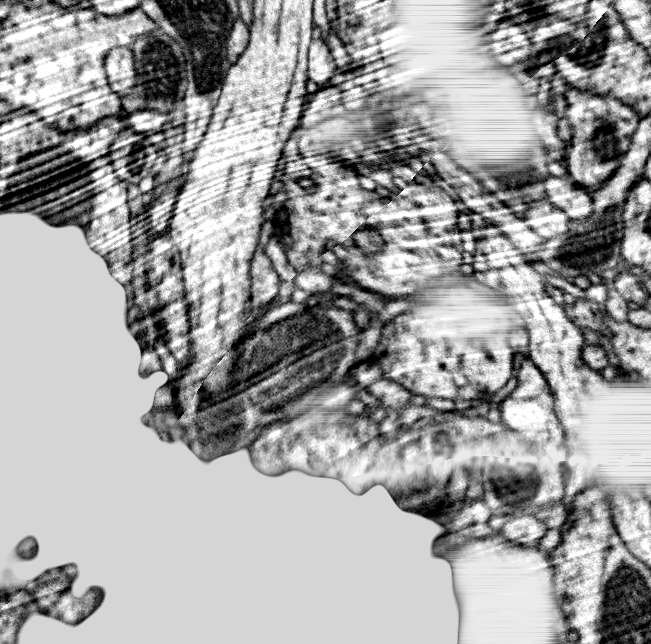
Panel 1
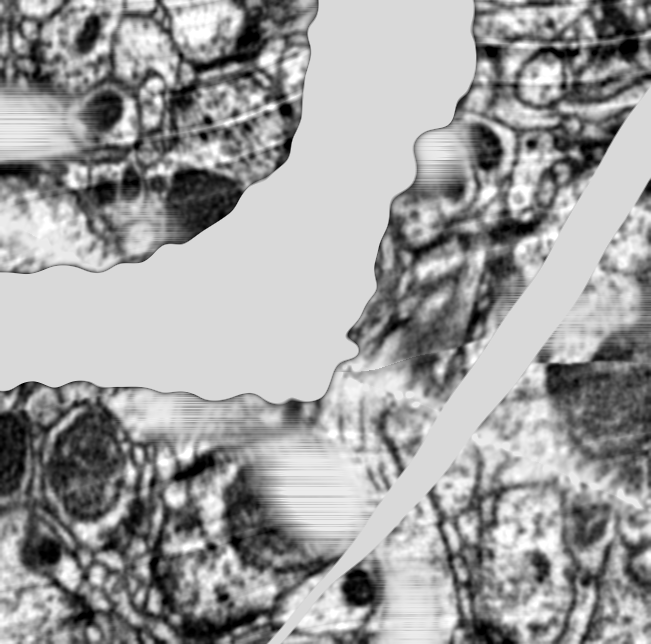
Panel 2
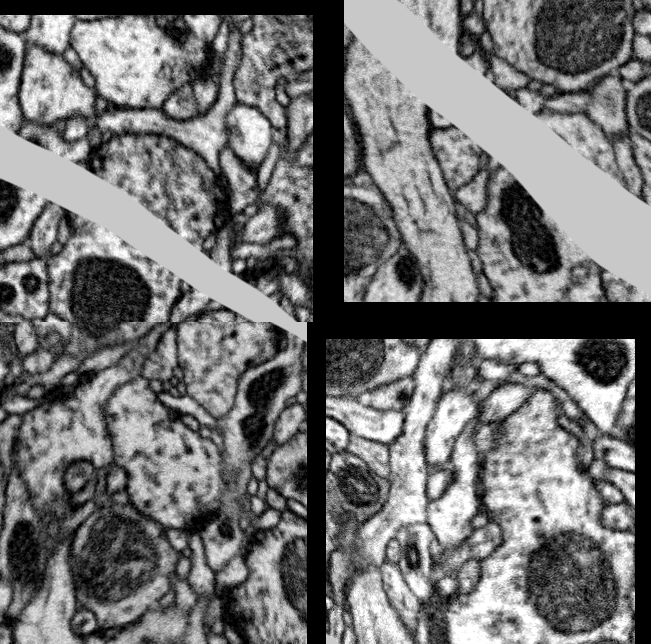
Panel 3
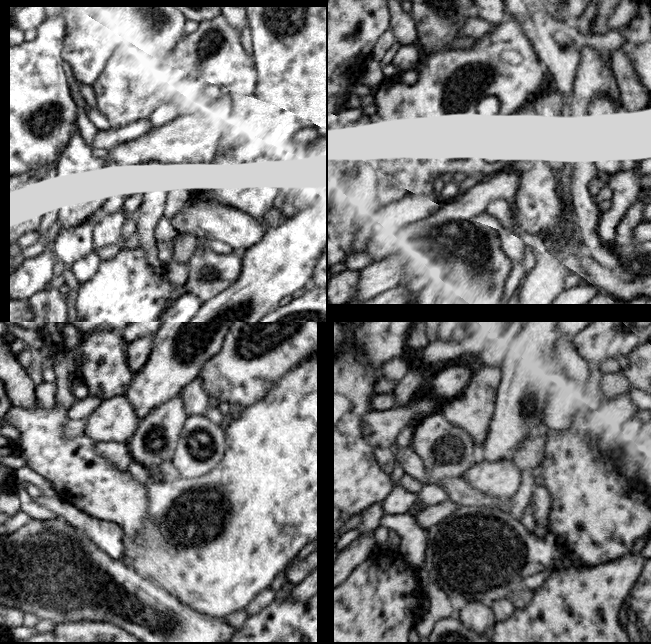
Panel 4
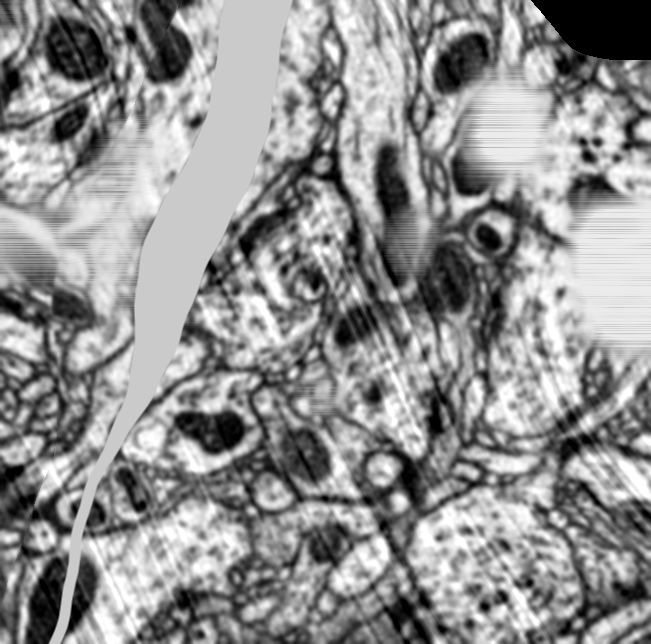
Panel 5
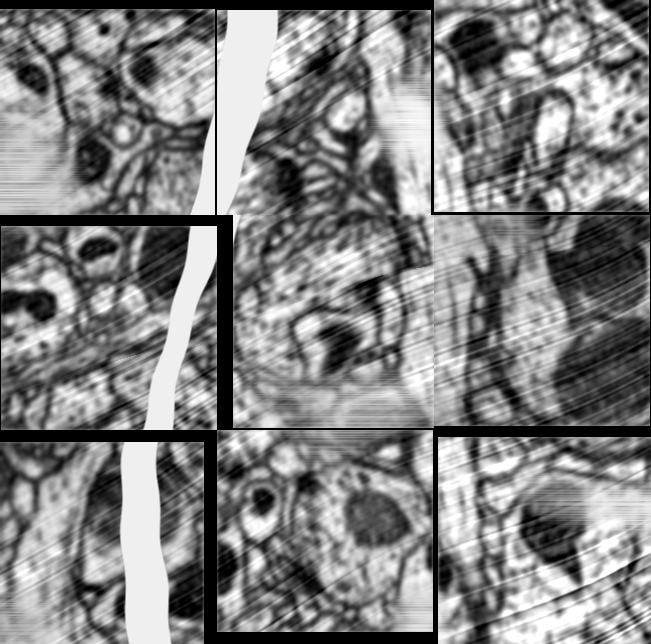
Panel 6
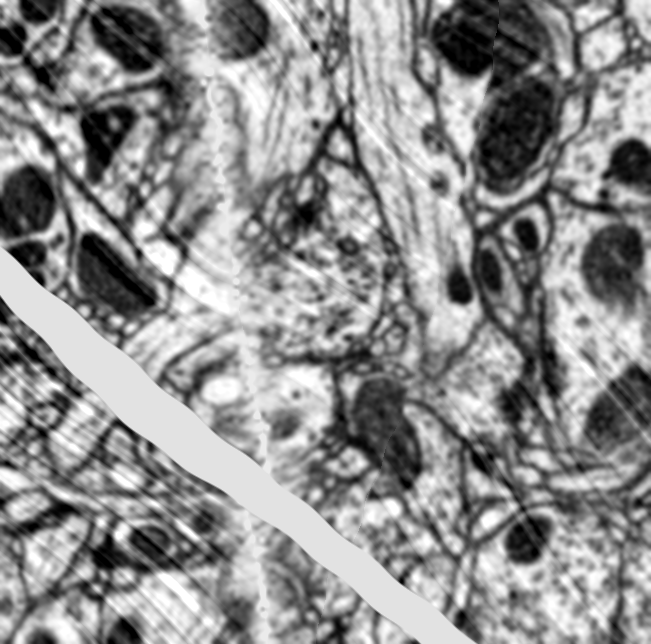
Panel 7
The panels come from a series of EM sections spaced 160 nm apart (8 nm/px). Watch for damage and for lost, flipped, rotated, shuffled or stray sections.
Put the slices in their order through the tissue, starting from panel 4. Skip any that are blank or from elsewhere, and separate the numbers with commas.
4, 5, 7, 1, 6, 3, 2

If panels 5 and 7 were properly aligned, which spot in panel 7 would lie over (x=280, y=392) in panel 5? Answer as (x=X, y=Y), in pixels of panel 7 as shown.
(x=361, y=361)

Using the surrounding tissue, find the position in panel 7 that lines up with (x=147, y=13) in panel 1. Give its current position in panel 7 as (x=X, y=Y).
(x=540, y=72)

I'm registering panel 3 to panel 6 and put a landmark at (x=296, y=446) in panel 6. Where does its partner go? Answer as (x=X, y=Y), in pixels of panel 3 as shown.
(x=255, y=498)

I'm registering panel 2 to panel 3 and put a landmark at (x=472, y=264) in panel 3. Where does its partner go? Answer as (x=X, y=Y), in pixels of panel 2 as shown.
(x=454, y=580)

